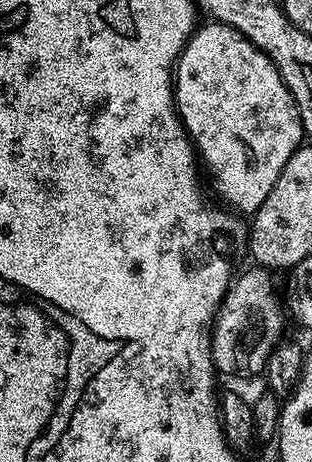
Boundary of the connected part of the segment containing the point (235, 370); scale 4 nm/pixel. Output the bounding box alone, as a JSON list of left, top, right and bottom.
[210,266,285,376]

